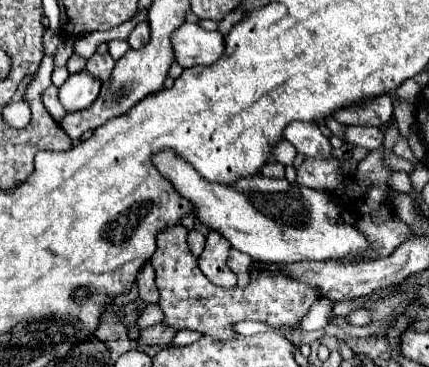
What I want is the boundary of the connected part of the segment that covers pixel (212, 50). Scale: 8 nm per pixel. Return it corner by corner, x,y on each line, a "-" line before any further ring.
183,23
173,31
175,61
187,69
193,65
211,65
223,53
223,35
217,31
205,31
199,25

